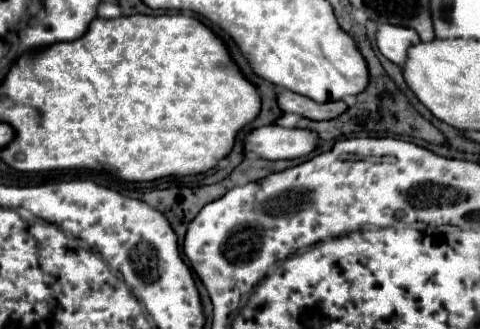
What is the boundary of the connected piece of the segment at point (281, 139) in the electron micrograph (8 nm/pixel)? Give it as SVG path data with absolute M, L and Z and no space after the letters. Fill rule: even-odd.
M266 125L250 131L244 137L246 151L264 159L296 159L310 155L318 145L318 135L308 129L286 129L280 125Z

